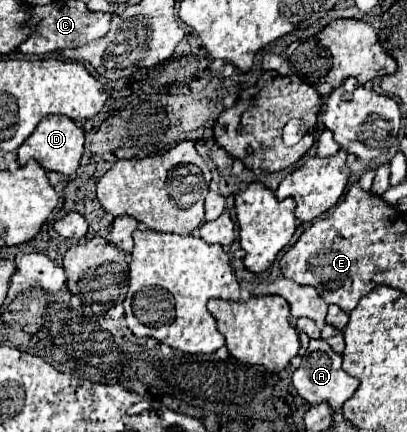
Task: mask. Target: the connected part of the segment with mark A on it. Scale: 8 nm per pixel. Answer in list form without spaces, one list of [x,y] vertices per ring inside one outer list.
[[[310,340],[310,346],[308,346],[306,354],[302,356],[302,366],[292,374],[292,384],[294,384],[296,392],[300,394],[300,398],[304,398],[308,404],[326,402],[326,404],[330,404],[332,410],[340,410],[342,404],[358,388],[356,378],[348,376],[342,370],[342,356],[338,356],[328,346],[328,342],[324,342],[324,340]]]

